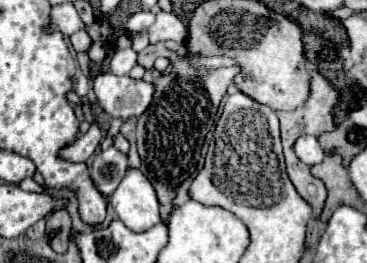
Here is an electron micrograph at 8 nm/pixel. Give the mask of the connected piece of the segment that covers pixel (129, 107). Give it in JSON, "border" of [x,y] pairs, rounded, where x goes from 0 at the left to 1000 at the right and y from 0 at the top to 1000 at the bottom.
{"border":[[[278,278],[256,300],[256,346],[300,445],[381,445],[414,384],[420,323],[398,308],[365,308],[349,285],[316,293]]]}

